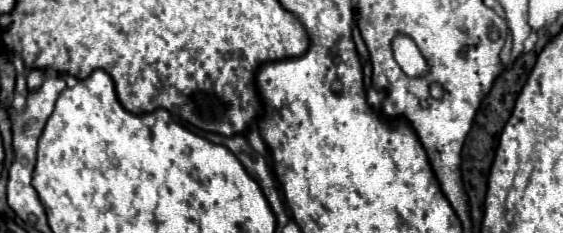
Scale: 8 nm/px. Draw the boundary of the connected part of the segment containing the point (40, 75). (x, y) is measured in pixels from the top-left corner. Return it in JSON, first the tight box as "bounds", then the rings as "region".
{"bounds":[26,69,44,90],"region":[[[30,69],[27,72],[26,80],[28,89],[34,90],[38,89],[42,85],[44,79],[44,71],[40,69]]]}

